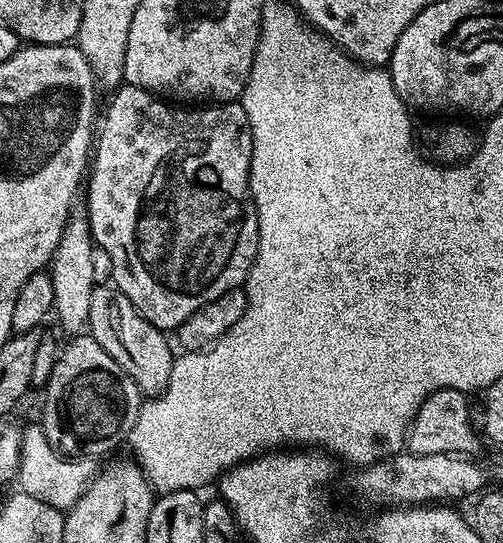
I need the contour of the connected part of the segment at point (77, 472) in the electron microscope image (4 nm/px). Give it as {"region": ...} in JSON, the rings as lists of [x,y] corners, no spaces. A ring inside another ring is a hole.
{"region":[[[42,425],[22,427],[21,464],[17,486],[20,491],[29,496],[37,496],[44,504],[61,511],[70,510],[73,504],[87,491],[87,485],[97,473],[94,461],[83,456],[64,456],[53,449],[45,436]]]}

